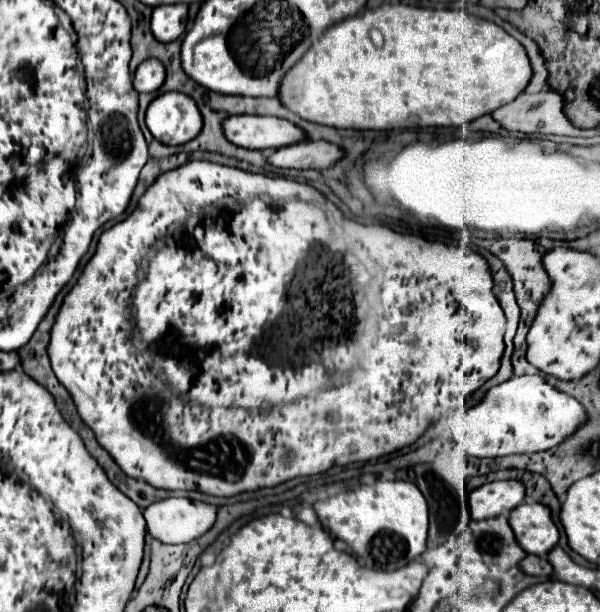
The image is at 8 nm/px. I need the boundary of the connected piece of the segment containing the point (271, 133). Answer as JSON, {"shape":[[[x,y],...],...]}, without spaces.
{"shape":[[[231,116],[223,126],[233,144],[251,150],[277,150],[307,138],[299,126],[275,116]]]}

